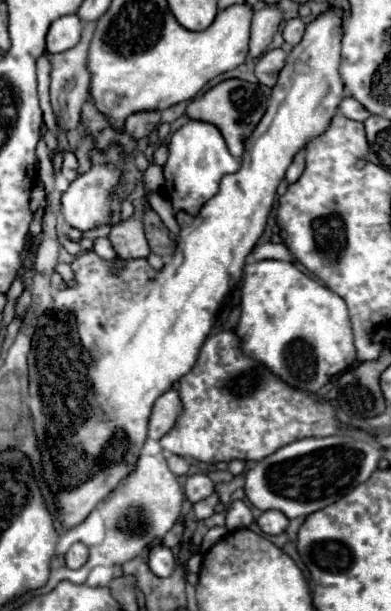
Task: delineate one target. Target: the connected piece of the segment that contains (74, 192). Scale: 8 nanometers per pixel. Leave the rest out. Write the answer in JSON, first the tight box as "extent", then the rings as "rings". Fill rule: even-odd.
{"extent":[62,147,122,231],"rings":[[[110,147],[110,151],[92,153],[92,169],[84,175],[78,175],[70,183],[70,187],[62,193],[62,215],[68,225],[88,231],[102,223],[110,221],[110,193],[118,187],[120,181],[120,165],[122,165],[122,149]]]}

